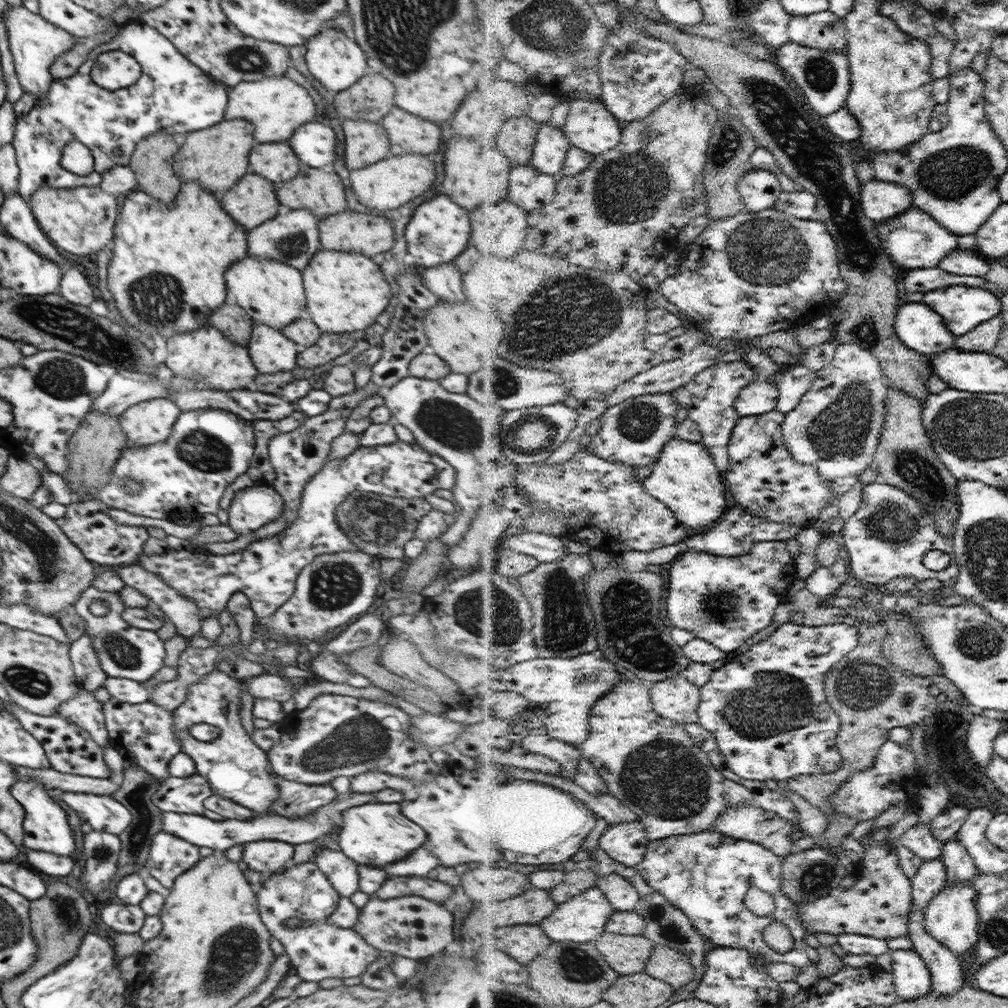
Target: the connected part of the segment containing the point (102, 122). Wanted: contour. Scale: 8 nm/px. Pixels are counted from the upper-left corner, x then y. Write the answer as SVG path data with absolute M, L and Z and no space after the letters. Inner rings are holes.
M130 21L120 28L120 32L110 42L98 45L89 52L86 61L73 76L64 80L54 79L50 84L50 89L46 91L46 97L40 97L38 103L35 103L28 113L16 116L14 138L11 144L15 150L18 167L20 167L17 192L29 201L30 195L42 187L59 189L100 185L102 174L106 170L116 165L129 166L134 149L143 138L160 130L183 137L189 132L210 128L224 120L227 104L226 86L209 78L183 54L180 54L172 42L155 28L140 21ZM111 50L126 52L140 63L141 78L132 86L111 91L94 85L91 78L93 63L99 54ZM72 141L82 142L92 153L94 168L88 176L78 176L73 172L68 172L61 164L62 150ZM114 149L120 149L122 154L116 156Z

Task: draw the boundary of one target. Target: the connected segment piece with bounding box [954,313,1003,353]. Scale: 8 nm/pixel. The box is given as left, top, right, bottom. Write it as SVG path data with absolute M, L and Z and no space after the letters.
M998 313L990 320L978 324L966 334L955 338L954 347L963 351L990 353L996 346L1002 329L1002 315Z

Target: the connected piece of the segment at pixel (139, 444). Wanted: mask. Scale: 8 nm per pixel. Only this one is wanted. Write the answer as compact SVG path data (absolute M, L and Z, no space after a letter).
M162 397L129 406L118 418L127 437L125 448L145 448L166 441L172 435L180 412L172 400Z

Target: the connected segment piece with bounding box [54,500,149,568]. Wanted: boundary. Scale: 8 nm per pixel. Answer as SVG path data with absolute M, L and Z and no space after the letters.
M89 500L82 503L72 502L67 506L66 514L54 521L64 531L66 537L74 543L87 560L98 568L103 566L135 565L143 554L142 548L149 535L146 527L117 524L108 515L108 507L100 500Z

